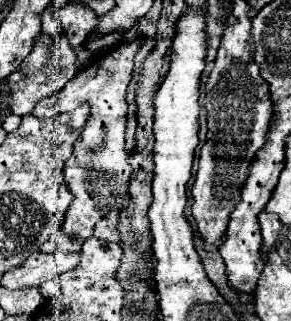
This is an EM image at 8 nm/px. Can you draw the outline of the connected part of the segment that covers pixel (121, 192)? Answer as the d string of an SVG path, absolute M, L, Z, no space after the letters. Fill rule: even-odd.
M123 41L109 55L95 59L89 69L77 73L57 95L41 99L33 115L35 117L53 117L69 107L79 107L87 103L91 107L91 127L89 127L89 147L75 147L73 155L65 163L65 181L69 189L75 189L75 199L67 209L65 223L59 231L55 231L47 243L43 243L43 253L79 253L85 239L93 235L95 223L107 215L111 209L123 209L129 203L129 153L125 151L125 91L131 81L133 57L139 49L139 41Z

